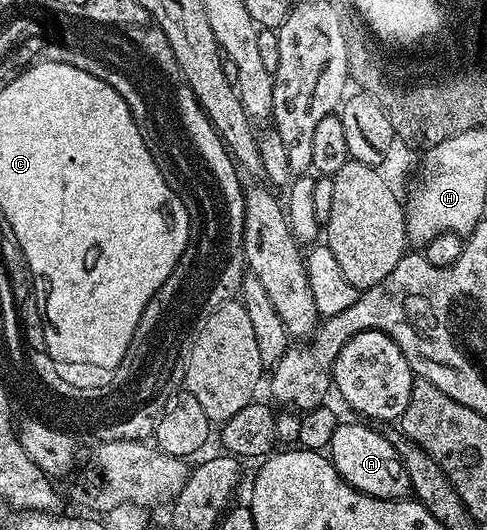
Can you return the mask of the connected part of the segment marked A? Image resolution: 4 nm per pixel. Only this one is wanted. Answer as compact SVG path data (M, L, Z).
M340 422L337 430L333 430L333 440L329 449L331 465L345 482L349 482L349 486L353 486L359 492L382 500L404 499L411 492L411 483L397 450L388 442L382 431L378 432L375 429L378 427L367 422L359 423L363 424Z

